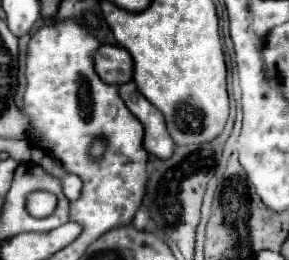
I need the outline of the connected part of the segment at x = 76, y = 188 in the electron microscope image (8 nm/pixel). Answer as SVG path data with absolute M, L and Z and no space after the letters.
M65 173L65 175L61 177L61 183L63 183L65 197L67 197L69 201L77 201L77 199L81 197L81 187L83 187L83 183L81 183L79 177Z

